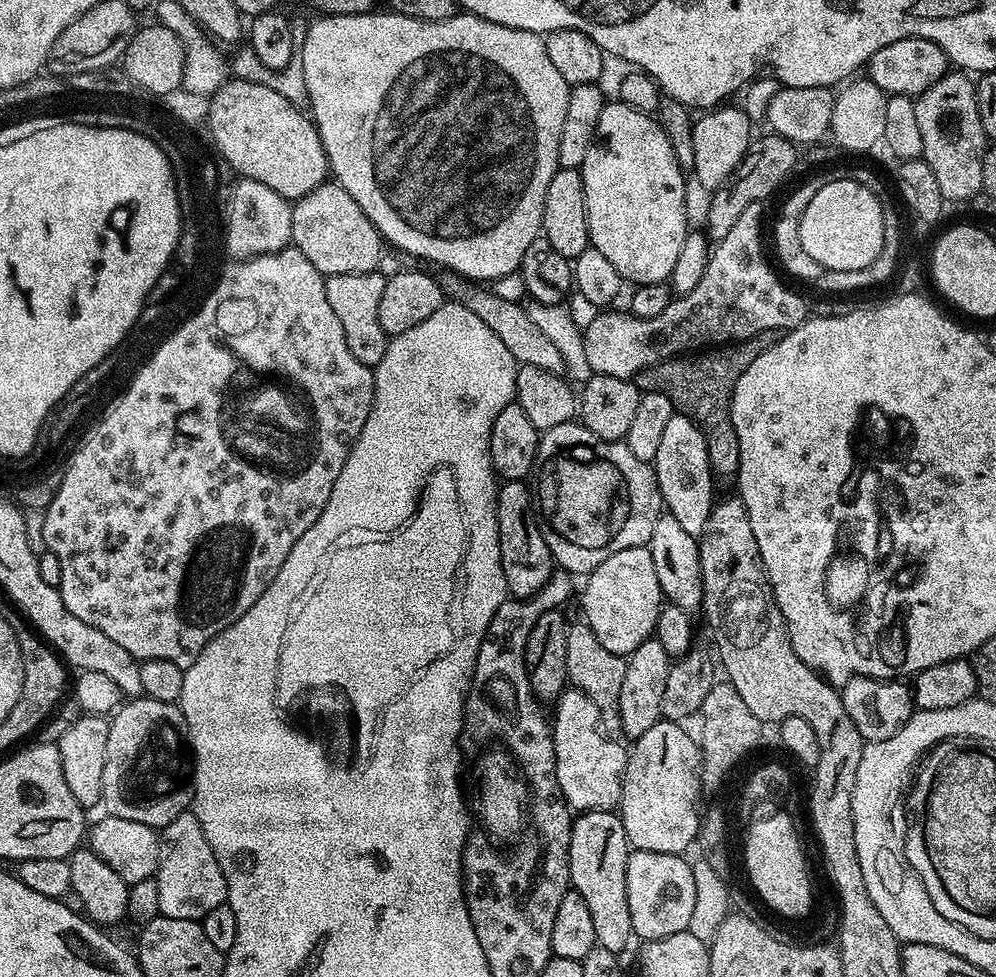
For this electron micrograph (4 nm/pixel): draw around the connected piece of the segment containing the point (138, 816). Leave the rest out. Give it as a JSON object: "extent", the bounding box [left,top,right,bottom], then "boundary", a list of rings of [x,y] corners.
{"extent":[102,698,194,829],"boundary":[[[132,698],[121,703],[108,720],[110,738],[106,738],[106,767],[102,769],[102,808],[109,816],[130,818],[154,829],[165,828],[178,814],[192,807],[192,773],[194,753],[188,738],[186,718],[179,703],[158,702],[147,698]]]}

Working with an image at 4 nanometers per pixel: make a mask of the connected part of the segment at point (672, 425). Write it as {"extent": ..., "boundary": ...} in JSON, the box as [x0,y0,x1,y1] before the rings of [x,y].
{"extent":[654,414,714,538],"boundary":[[[674,414],[662,434],[654,461],[664,507],[686,529],[686,534],[699,538],[712,513],[714,477],[710,470],[706,438],[699,426],[688,416]]]}

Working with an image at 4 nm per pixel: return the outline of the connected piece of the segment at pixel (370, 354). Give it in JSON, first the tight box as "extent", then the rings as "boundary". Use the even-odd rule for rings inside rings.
{"extent":[324,271,390,369],"boundary":[[[375,271],[366,274],[334,274],[324,282],[326,299],[346,334],[346,346],[350,346],[350,354],[371,369],[382,362],[390,339],[382,330],[382,322],[378,322],[378,302],[382,299],[384,281],[384,276]]]}

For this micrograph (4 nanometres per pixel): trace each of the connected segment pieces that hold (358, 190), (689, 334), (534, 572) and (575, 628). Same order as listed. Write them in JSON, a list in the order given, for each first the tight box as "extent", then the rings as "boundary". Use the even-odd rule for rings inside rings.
[{"extent":[298,10,570,282],"boundary":[[[373,10],[371,12],[363,12],[362,14],[350,14],[349,16],[321,15],[319,18],[316,18],[320,20],[314,21],[309,26],[308,33],[302,36],[302,43],[298,48],[298,58],[302,62],[302,70],[306,74],[306,90],[308,91],[310,116],[320,135],[324,153],[328,156],[328,167],[335,183],[341,184],[346,190],[346,194],[350,194],[350,198],[354,198],[354,202],[358,202],[358,206],[362,206],[362,214],[366,214],[366,218],[370,218],[370,222],[380,231],[381,237],[389,245],[392,243],[393,246],[391,247],[405,257],[417,256],[420,260],[429,260],[432,264],[441,264],[444,267],[442,269],[447,270],[449,273],[456,273],[457,276],[463,277],[469,282],[484,282],[480,280],[491,282],[502,278],[503,275],[517,271],[522,262],[522,254],[526,254],[527,248],[530,247],[530,242],[534,242],[536,237],[541,235],[544,227],[546,190],[550,187],[550,178],[554,178],[556,169],[560,167],[558,146],[560,145],[560,135],[562,134],[562,121],[566,119],[566,102],[568,101],[568,89],[570,87],[566,82],[566,78],[562,78],[562,74],[558,74],[558,69],[550,63],[550,57],[546,54],[544,36],[539,32],[527,32],[526,30],[518,30],[510,26],[495,24],[486,18],[471,14],[457,14],[442,22],[430,22],[429,20],[419,20],[418,18],[403,16],[391,10],[380,11]]]},{"extent":[582,203,809,380],"boundary":[[[755,203],[742,210],[742,215],[730,230],[730,234],[726,234],[726,238],[719,240],[711,249],[706,274],[702,274],[698,286],[694,286],[690,294],[673,298],[666,306],[666,310],[662,310],[662,314],[657,314],[654,318],[638,318],[627,311],[624,311],[625,313],[601,311],[582,332],[587,361],[593,373],[598,376],[632,380],[642,369],[657,364],[660,360],[668,360],[672,356],[691,354],[709,346],[735,344],[737,340],[749,340],[759,332],[779,328],[791,330],[803,324],[809,315],[803,298],[798,293],[791,292],[772,273],[772,268],[764,257],[764,248],[760,245],[760,208],[761,205]]]},{"extent":[496,480,554,598],"boundary":[[[505,480],[496,490],[496,517],[502,570],[506,574],[509,593],[516,598],[532,596],[551,578],[554,561],[546,538],[542,538],[540,521],[536,519],[532,494],[524,480]]]},{"extent":[566,622,627,740],"boundary":[[[587,622],[569,623],[566,634],[566,670],[568,682],[573,688],[582,689],[598,706],[600,717],[604,723],[604,731],[611,740],[620,740],[624,736],[624,727],[620,717],[619,699],[622,698],[622,682],[626,678],[627,659],[618,654],[610,654],[602,642],[598,642],[594,630],[590,630]]]}]

